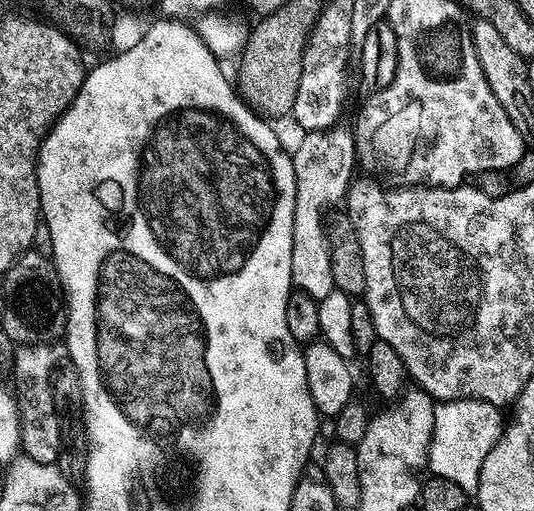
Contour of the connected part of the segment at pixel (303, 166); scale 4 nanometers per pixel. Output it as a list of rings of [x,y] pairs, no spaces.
[[[343,127],[311,129],[295,149],[296,211],[292,227],[292,285],[315,299],[328,296],[334,287],[334,255],[331,234],[326,234],[322,216],[333,205],[341,206],[355,176],[354,139]]]

